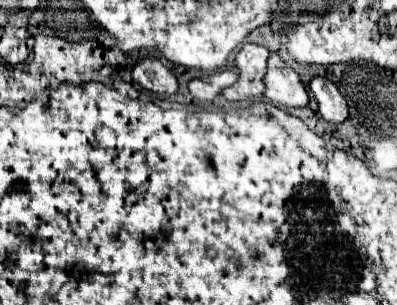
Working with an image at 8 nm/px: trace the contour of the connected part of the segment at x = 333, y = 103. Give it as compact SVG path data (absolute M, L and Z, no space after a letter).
M312 78L310 90L312 90L314 98L318 100L320 114L322 114L322 118L326 122L340 124L340 122L344 122L348 118L348 104L346 104L344 96L338 92L338 88L330 80Z

